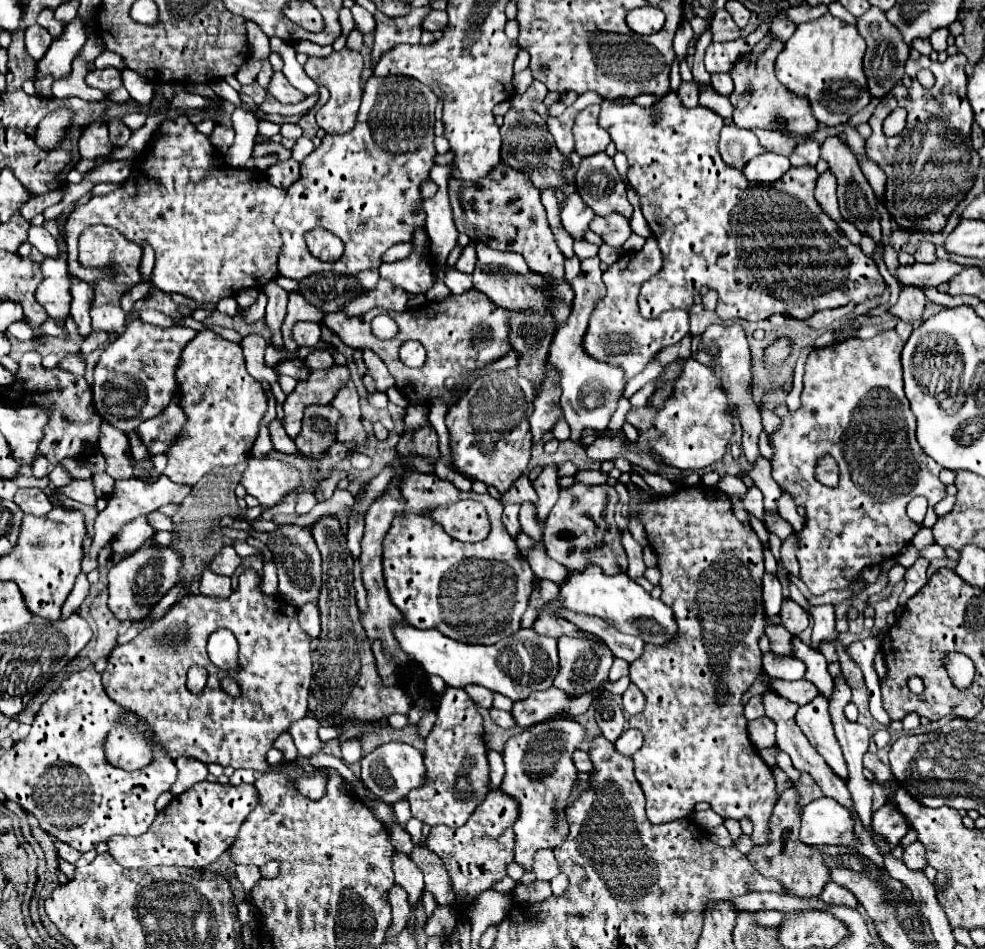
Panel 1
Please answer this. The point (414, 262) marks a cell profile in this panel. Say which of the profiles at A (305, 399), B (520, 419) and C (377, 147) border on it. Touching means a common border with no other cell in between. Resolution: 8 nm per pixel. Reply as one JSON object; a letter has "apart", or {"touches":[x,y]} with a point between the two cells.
{"A":"apart","B":"apart","C":{"touches":[415,232]}}

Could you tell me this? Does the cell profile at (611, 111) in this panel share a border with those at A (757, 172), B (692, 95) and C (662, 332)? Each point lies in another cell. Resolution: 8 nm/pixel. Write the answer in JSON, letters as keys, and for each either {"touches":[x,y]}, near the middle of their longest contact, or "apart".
{"A":{"touches":[763,182]},"B":{"touches":[685,104]},"C":{"touches":[649,278]}}

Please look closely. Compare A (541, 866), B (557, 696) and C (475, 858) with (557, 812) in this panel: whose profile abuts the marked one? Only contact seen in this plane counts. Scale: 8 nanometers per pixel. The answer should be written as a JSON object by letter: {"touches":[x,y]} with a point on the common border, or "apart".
{"A":{"touches":[536,851]},"B":{"touches":[554,715]},"C":{"touches":[514,821]}}

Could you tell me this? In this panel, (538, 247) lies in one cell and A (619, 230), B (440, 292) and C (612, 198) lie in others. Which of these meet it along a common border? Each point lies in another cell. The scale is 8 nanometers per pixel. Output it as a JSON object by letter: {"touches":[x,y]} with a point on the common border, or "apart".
{"A":"apart","B":"apart","C":"apart"}

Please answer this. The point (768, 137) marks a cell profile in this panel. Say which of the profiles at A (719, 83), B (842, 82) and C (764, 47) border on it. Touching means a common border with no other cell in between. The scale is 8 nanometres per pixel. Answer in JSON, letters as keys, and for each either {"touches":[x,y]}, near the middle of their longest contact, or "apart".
{"A":"apart","B":"apart","C":{"touches":[763,128]}}

